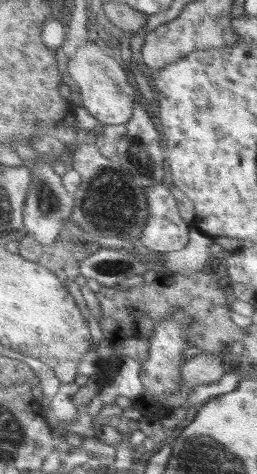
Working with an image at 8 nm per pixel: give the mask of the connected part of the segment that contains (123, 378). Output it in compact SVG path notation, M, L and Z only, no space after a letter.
M130 357L118 358L116 361L117 372L112 381L87 404L87 414L92 420L101 412L103 405L115 405L117 396L126 396L133 400L145 392L140 379L140 361Z

